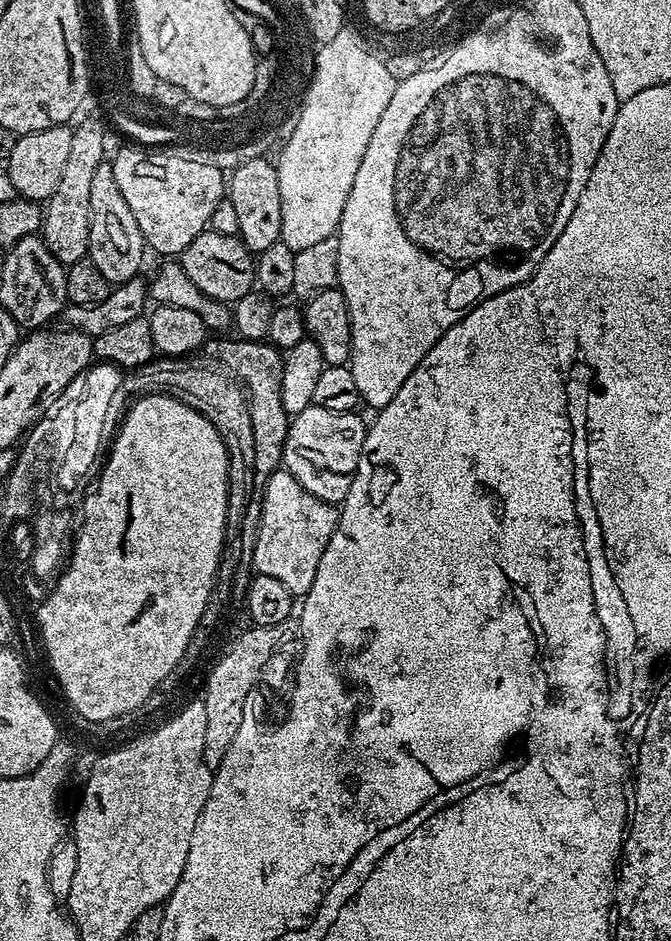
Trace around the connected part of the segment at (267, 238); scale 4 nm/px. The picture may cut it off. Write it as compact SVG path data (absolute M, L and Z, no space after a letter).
M247 158L231 169L226 184L226 198L238 213L239 238L248 251L259 254L280 243L282 230L282 194L278 194L276 165L268 158Z

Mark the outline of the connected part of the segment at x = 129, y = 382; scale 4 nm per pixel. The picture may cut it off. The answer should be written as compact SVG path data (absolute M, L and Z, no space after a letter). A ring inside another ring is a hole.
M209 339L206 344L208 356L212 360L203 360L200 354L156 358L151 364L143 364L125 371L124 381L120 383L114 394L114 402L110 402L110 410L106 410L106 422L102 426L101 449L107 450L112 447L112 442L116 439L122 423L122 417L125 415L126 405L141 396L157 394L173 396L175 400L182 401L198 414L205 416L219 432L230 432L232 428L232 420L220 420L222 414L234 408L234 420L236 420L236 404L248 402L250 426L254 426L254 486L258 486L258 490L264 490L270 474L281 467L290 423L288 411L282 406L284 358L281 349L275 348L271 342L264 340L212 339ZM223 367L229 368L244 383L246 391L240 389L239 382Z

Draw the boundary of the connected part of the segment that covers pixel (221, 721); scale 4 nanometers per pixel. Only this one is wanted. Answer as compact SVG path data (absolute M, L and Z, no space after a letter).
M280 624L262 625L259 630L248 634L244 646L232 648L223 664L216 668L208 692L208 768L214 770L222 758L226 758L226 750L230 750L230 742L234 742L234 736L238 733L236 727L240 722L240 704L244 704L244 695L255 680L260 664L268 660L268 652L272 652L272 644L276 644L276 640L280 640Z

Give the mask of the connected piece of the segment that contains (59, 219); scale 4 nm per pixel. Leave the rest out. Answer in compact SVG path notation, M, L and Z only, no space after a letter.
M81 119L72 128L70 155L58 190L46 201L42 208L42 239L45 246L58 258L62 265L70 265L85 259L90 246L90 189L98 166L106 162L104 156L104 128L99 119Z

